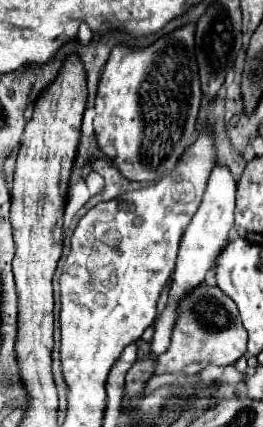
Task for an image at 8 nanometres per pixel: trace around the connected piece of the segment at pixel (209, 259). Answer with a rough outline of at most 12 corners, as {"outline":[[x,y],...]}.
{"outline":[[210,174],[186,228],[152,352],[170,344],[178,300],[204,282],[234,226],[236,180]]}

